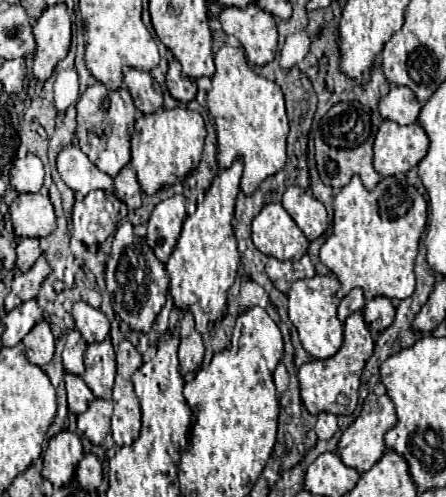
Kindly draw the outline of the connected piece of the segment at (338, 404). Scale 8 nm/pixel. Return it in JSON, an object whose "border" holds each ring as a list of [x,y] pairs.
{"border":[[[355,311],[353,315],[347,317],[345,321],[345,341],[341,349],[329,357],[329,359],[313,359],[305,363],[297,377],[301,385],[301,399],[309,413],[335,413],[335,415],[351,415],[357,407],[357,389],[359,389],[359,379],[363,373],[363,367],[367,359],[373,355],[373,339],[371,331],[363,319],[363,311]]]}

